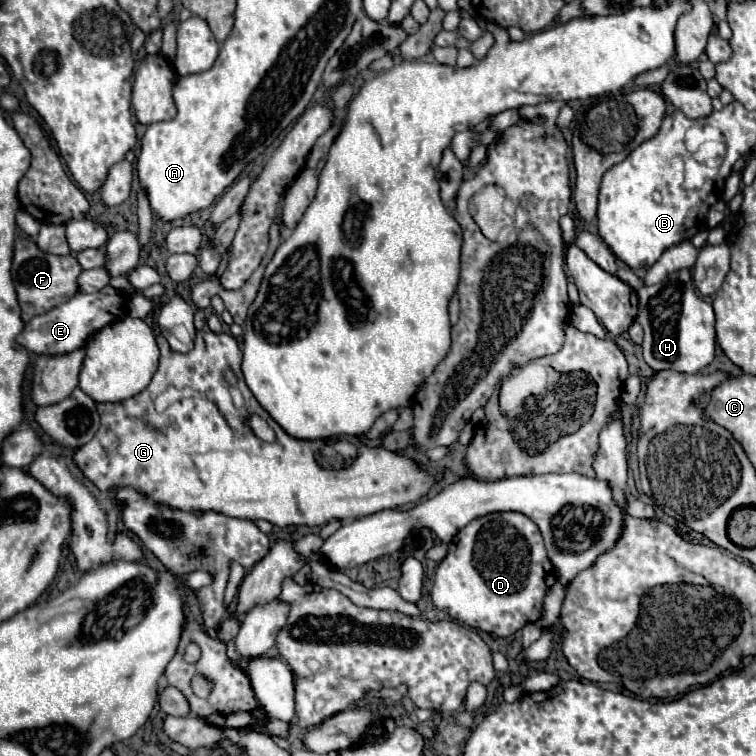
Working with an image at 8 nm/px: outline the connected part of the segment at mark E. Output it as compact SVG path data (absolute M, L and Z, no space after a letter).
M105 286L105 290L93 292L93 294L75 294L69 302L63 302L61 306L55 306L53 310L39 314L37 318L31 318L23 332L17 336L17 342L35 354L69 354L73 350L79 350L85 346L87 338L101 330L103 326L119 320L125 316L123 296L119 290Z

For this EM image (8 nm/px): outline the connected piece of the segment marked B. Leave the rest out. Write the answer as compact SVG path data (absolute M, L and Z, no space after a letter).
M679 110L665 116L653 138L641 142L623 162L611 166L603 174L597 207L598 234L613 254L633 270L649 268L667 248L703 230L709 194L717 200L721 186L707 186L699 194L685 190L681 182L679 160L687 156L685 130L693 124L695 120L689 120Z

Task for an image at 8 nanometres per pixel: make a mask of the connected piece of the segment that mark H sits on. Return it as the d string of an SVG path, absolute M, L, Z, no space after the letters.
M675 270L655 286L637 290L639 312L637 322L645 330L643 358L655 370L675 370L683 374L697 374L715 358L715 314L713 306L699 298L693 288L691 270Z

